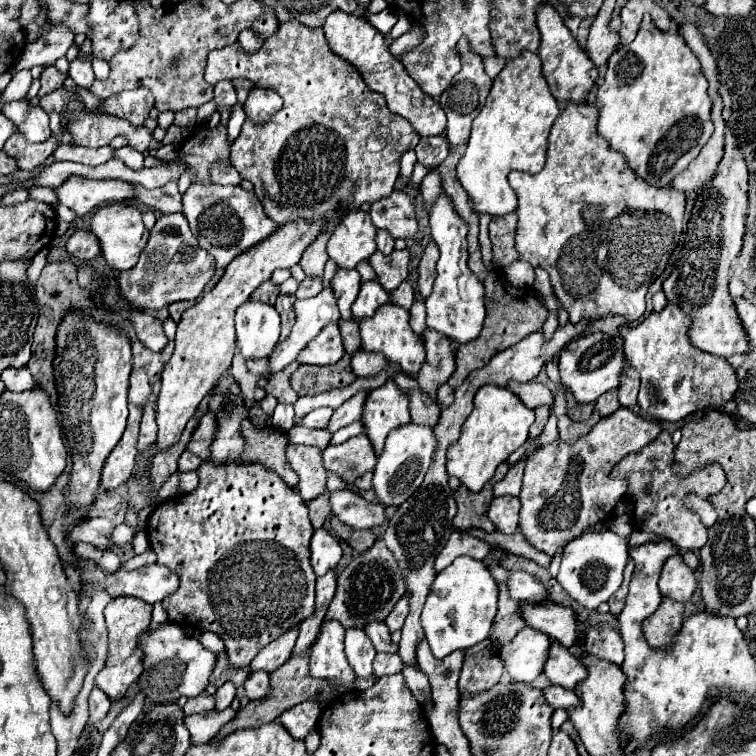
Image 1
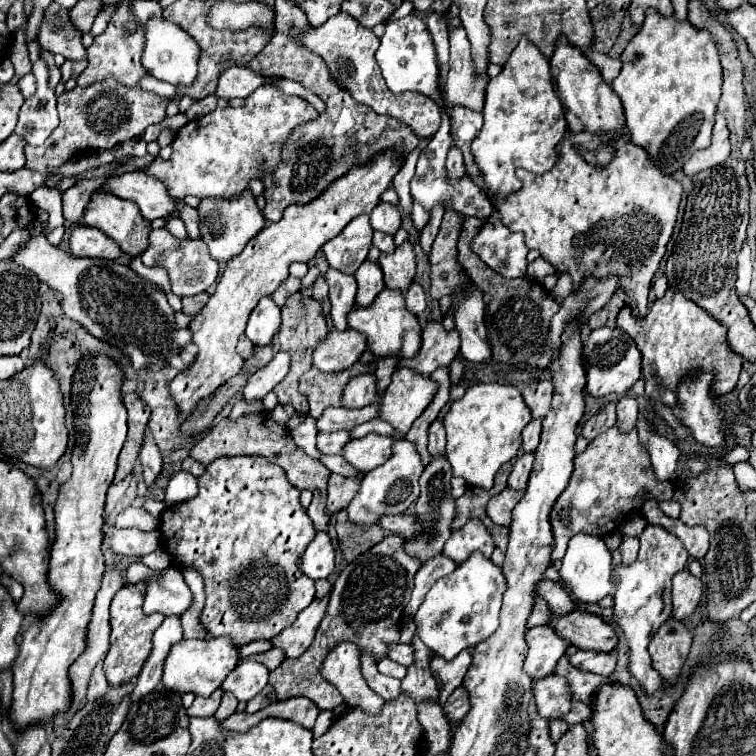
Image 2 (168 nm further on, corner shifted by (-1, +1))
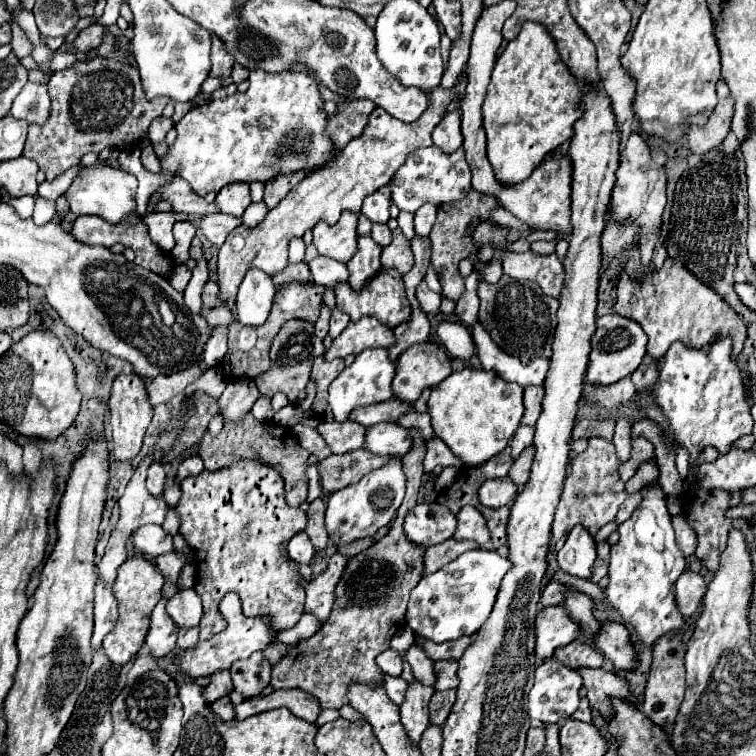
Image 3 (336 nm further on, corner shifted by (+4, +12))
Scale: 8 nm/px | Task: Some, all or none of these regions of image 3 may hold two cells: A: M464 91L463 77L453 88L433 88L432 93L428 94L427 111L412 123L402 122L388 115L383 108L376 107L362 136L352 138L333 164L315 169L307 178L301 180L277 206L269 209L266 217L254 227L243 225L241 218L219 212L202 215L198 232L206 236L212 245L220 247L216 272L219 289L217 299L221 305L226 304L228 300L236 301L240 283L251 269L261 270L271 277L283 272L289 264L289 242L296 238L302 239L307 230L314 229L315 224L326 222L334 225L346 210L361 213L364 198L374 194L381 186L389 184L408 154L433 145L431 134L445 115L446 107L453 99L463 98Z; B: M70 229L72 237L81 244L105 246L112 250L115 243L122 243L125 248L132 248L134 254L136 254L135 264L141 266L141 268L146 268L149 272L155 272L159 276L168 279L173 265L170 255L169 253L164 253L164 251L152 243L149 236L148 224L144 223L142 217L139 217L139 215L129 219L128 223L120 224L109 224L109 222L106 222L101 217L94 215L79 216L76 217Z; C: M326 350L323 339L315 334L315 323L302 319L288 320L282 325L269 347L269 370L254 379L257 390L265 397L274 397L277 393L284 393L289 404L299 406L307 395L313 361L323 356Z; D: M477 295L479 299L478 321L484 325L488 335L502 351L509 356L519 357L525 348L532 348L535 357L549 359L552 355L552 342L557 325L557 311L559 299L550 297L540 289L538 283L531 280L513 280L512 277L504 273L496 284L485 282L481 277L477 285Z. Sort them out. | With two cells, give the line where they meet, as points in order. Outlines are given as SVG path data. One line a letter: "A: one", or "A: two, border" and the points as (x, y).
A: two, border (242, 225), (237, 225), (225, 237), (221, 247)
B: one
C: one
D: one

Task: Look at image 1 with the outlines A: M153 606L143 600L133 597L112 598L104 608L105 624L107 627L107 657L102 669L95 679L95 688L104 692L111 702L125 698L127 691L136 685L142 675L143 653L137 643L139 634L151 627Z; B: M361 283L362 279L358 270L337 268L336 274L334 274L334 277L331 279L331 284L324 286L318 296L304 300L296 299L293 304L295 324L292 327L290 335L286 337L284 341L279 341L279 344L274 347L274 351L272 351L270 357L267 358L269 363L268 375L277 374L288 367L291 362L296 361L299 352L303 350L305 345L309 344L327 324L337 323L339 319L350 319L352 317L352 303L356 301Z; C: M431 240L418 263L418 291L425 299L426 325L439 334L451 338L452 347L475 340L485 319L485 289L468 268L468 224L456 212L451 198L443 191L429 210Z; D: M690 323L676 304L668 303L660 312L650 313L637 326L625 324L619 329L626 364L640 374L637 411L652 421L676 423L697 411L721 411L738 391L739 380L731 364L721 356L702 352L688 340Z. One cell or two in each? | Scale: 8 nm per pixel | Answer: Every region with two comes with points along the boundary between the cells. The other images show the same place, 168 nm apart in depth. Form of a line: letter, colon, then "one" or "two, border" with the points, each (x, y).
A: one
B: two, border (331, 284), (336, 307), (341, 318)
C: two, border (431, 239), (437, 246), (438, 258), (435, 263), (436, 274), (431, 292), (424, 298)
D: one

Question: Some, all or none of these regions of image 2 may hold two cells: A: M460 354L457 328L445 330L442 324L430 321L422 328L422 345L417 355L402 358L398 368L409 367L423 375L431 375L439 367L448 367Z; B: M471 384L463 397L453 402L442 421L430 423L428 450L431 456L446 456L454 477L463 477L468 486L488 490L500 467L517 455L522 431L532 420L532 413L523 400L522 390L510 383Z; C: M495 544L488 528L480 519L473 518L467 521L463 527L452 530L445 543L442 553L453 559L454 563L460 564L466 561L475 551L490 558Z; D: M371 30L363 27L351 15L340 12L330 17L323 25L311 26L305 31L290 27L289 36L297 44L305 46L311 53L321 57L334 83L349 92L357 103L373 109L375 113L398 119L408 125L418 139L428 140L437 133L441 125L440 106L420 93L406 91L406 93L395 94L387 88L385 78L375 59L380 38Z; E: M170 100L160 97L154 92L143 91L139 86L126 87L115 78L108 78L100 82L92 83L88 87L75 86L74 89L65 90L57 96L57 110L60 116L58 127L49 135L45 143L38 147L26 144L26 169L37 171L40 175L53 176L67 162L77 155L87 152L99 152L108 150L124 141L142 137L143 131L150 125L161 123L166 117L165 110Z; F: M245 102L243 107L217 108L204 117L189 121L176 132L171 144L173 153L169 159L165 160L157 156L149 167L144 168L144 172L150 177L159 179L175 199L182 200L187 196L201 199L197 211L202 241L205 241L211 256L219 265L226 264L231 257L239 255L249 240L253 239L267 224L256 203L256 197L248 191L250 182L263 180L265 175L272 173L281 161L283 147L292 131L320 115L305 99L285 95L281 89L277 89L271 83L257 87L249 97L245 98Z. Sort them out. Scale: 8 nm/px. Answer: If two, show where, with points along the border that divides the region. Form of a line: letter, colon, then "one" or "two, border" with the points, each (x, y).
A: one
B: two, border (442, 421), (445, 432), (446, 455)
C: one
D: one
E: one
F: two, border (247, 190), (245, 189), (230, 198), (203, 197), (201, 199)

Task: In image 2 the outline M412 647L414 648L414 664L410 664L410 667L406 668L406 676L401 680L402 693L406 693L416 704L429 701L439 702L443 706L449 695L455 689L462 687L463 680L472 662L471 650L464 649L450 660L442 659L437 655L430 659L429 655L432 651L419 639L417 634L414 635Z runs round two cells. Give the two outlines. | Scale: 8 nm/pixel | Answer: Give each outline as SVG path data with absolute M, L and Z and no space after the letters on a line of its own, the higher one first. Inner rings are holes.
M414 635L414 664L406 668L406 676L401 680L402 693L406 693L414 703L438 702L438 684L430 671L431 650Z
M464 649L450 660L434 655L430 659L430 671L438 684L438 702L443 706L455 689L462 687L467 670L471 666L471 650Z

